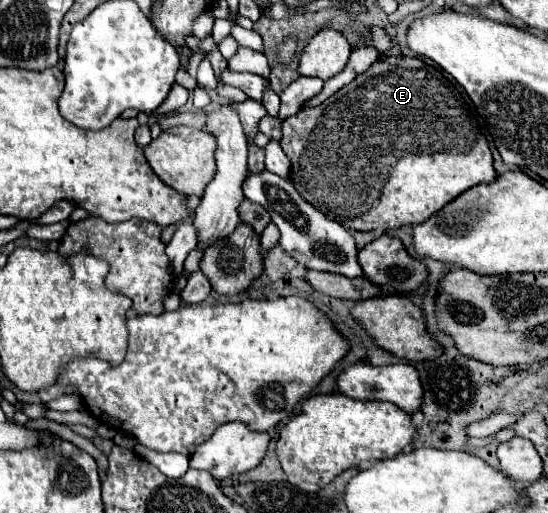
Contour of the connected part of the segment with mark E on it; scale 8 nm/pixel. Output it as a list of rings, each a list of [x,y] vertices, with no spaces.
[[[380,56],[366,72],[358,74],[350,84],[340,88],[336,94],[332,94],[320,106],[300,110],[298,114],[284,120],[282,132],[284,132],[284,138],[282,138],[280,146],[286,152],[286,156],[290,156],[290,160],[292,160],[292,174],[290,174],[292,184],[298,188],[298,192],[302,194],[304,200],[308,200],[314,208],[318,208],[326,216],[336,218],[348,230],[358,230],[358,232],[368,232],[368,230],[378,230],[378,228],[380,230],[396,230],[400,226],[414,226],[414,224],[426,222],[434,212],[442,210],[448,202],[452,202],[456,196],[460,196],[468,188],[496,178],[488,140],[478,130],[474,106],[472,106],[472,100],[468,98],[466,90],[456,80],[452,80],[452,76],[448,72],[444,72],[442,68],[432,66],[420,58]]]

